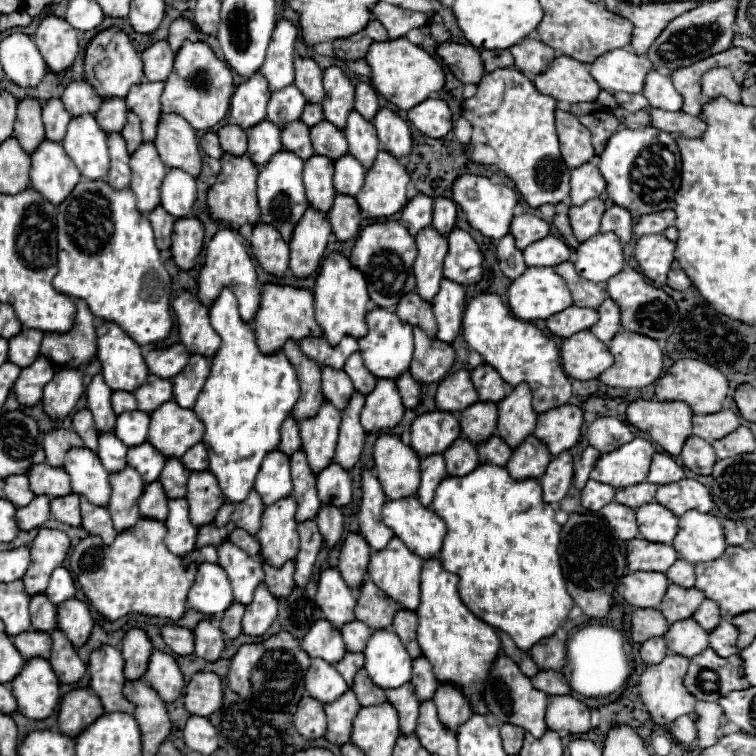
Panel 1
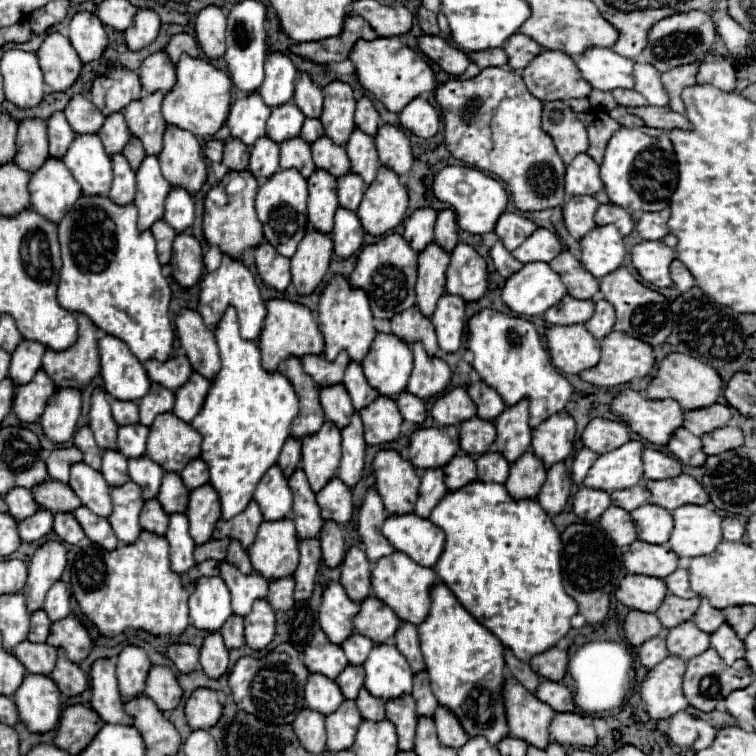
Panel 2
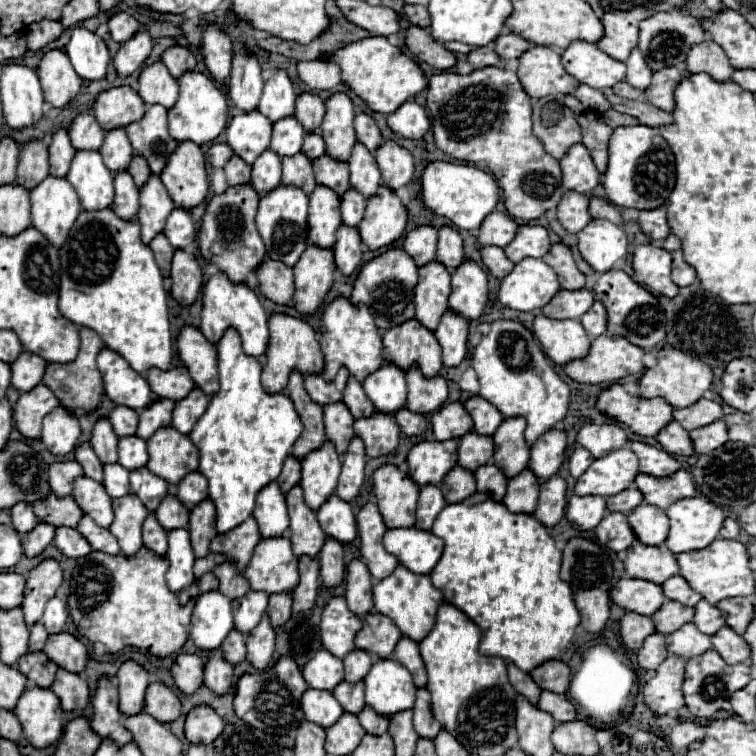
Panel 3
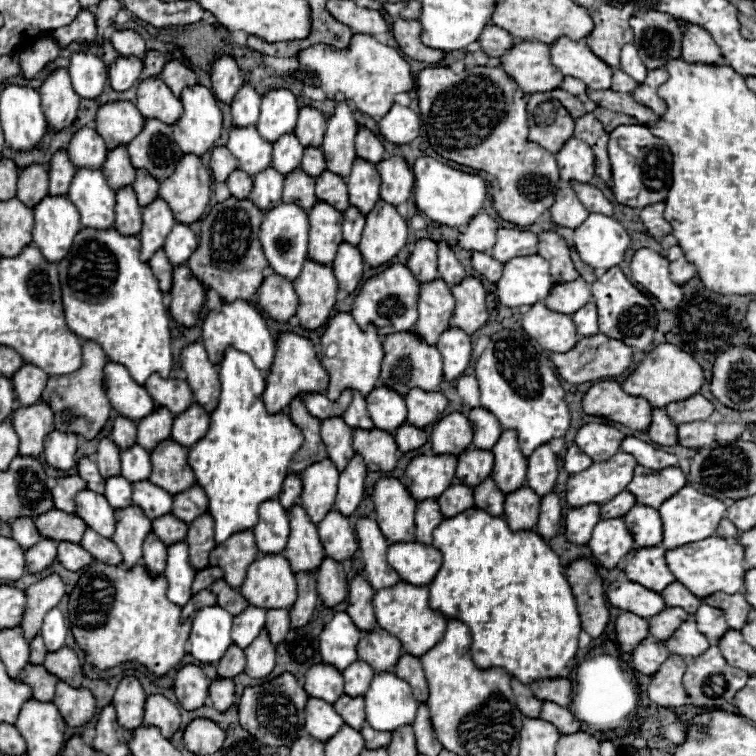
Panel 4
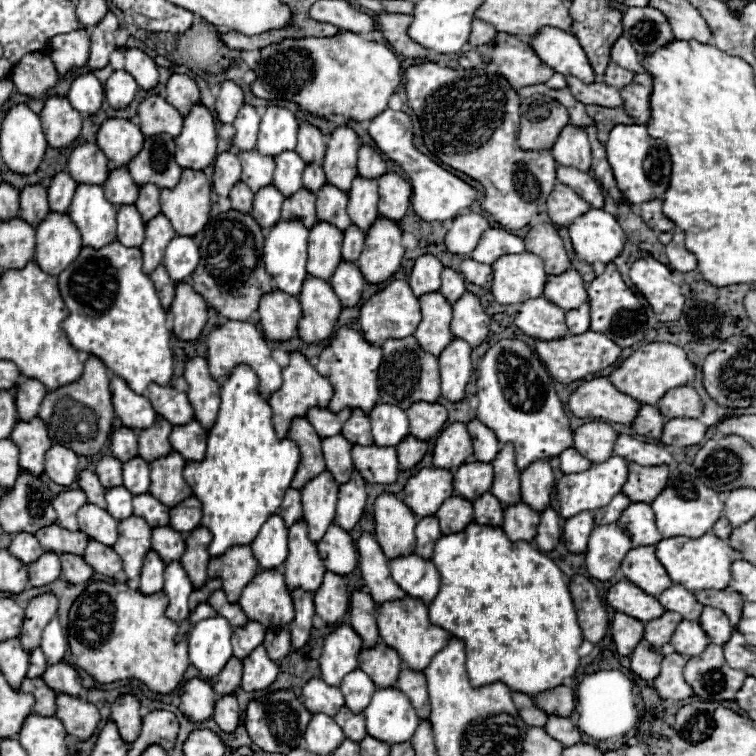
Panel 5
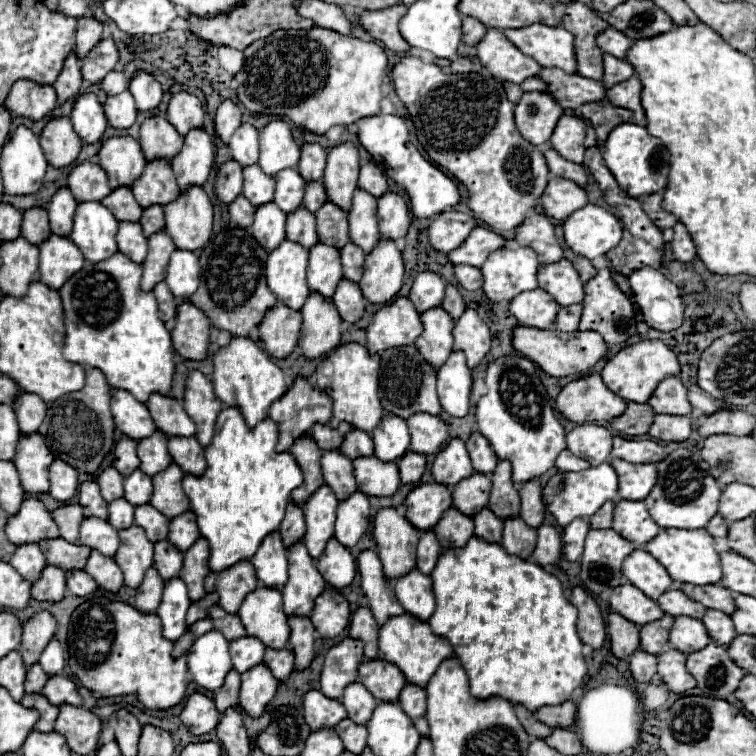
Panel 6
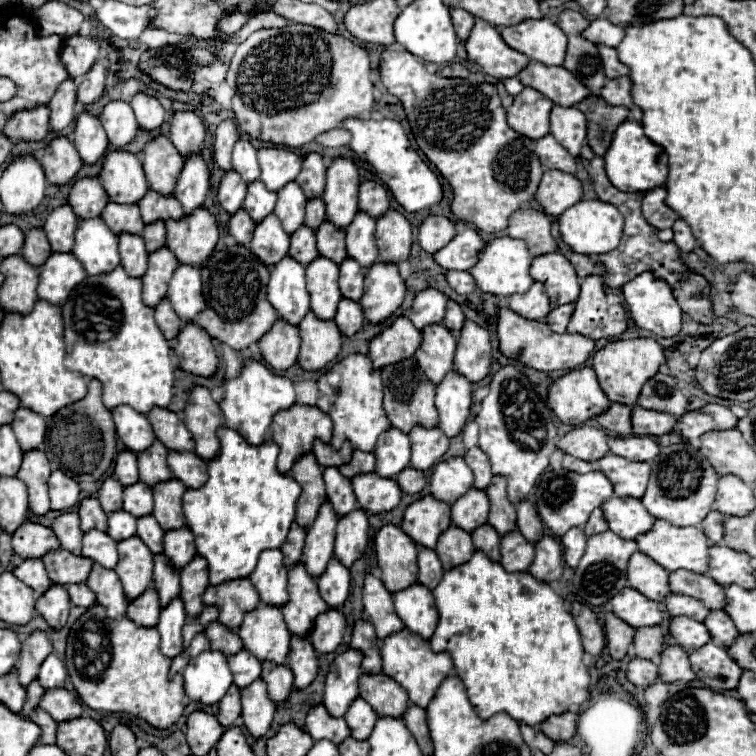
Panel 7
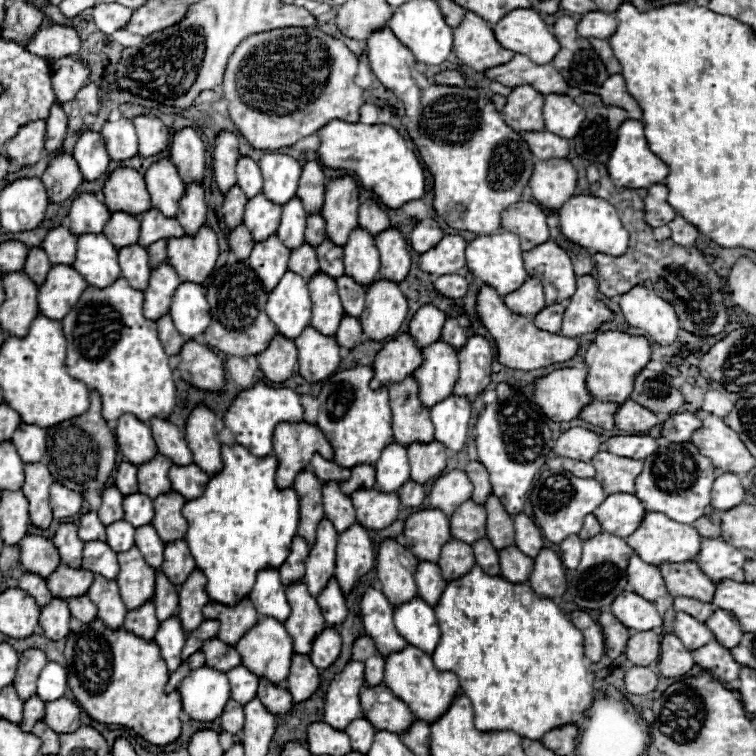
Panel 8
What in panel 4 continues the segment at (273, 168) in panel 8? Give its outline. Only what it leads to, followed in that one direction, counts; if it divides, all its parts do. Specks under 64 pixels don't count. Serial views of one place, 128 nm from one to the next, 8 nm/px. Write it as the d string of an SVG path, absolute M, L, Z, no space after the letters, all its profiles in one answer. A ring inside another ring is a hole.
M272 88L262 96L258 130L268 142L276 142L282 134L292 132L298 118L296 96L286 88Z

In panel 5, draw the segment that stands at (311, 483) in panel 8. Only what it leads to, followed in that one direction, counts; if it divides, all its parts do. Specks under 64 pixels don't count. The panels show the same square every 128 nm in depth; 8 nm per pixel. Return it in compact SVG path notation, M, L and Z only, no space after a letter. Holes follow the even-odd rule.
M294 418L288 436L296 440L300 448L300 462L296 476L292 478L292 488L302 488L310 478L326 470L326 462L320 450L320 436L314 432L308 418Z

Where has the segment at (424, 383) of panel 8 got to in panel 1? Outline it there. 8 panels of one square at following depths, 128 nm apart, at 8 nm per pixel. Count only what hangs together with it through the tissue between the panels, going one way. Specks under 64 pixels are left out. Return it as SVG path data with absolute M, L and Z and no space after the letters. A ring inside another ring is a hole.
M428 226L416 234L418 256L414 260L414 276L416 276L416 292L424 300L432 300L440 290L442 280L442 264L448 252L448 240L436 228Z

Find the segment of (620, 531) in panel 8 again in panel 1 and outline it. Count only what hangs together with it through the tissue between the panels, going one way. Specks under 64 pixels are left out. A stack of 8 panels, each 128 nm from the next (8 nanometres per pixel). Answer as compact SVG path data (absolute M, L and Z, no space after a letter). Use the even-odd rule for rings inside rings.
M658 502L636 508L640 536L650 542L670 544L678 532L678 516Z

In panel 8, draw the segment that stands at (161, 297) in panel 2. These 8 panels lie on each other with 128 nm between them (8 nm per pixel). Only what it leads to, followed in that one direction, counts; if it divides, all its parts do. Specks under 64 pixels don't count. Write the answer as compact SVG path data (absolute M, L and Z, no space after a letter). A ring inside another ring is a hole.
M120 278L116 284L110 284L108 288L92 288L86 286L80 300L76 302L76 308L68 312L68 318L62 320L64 338L68 346L66 366L72 378L82 380L90 390L98 390L102 396L102 416L106 422L118 420L122 414L134 414L138 420L146 422L152 416L168 418L176 404L176 386L174 376L170 368L170 356L164 352L156 322L148 320L142 314L142 302L144 294L128 284L128 280Z

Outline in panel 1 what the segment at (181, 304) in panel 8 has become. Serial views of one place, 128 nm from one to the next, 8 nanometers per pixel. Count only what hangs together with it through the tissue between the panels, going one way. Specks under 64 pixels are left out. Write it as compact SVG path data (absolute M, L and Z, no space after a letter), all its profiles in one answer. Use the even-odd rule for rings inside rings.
M170 168L162 184L160 200L162 208L174 218L190 216L196 200L196 180L180 168Z

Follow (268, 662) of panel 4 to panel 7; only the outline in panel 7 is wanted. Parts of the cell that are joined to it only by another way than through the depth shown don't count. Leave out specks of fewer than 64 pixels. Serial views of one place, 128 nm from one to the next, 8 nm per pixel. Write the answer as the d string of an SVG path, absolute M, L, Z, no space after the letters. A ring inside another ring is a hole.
M262 678L254 680L248 688L240 690L240 698L242 698L242 724L254 738L262 738L268 732L276 710L276 702L268 698L266 682Z

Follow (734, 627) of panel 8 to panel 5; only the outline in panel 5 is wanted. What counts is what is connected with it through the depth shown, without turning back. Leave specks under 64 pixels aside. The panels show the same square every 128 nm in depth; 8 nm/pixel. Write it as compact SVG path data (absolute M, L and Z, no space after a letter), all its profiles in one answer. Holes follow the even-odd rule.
M704 608L698 622L702 624L704 632L708 632L708 640L712 644L720 644L720 646L726 644L726 640L732 636L732 630L734 630L728 616L724 612L720 612L718 608Z

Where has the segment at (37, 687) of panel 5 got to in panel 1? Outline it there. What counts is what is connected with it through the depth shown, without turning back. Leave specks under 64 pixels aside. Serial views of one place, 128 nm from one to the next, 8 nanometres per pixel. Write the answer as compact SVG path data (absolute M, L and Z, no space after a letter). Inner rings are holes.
M26 630L18 636L14 636L12 642L24 660L30 660L34 656L44 656L44 658L50 656L52 640L50 640L48 632L44 634L44 632L36 632L36 630Z

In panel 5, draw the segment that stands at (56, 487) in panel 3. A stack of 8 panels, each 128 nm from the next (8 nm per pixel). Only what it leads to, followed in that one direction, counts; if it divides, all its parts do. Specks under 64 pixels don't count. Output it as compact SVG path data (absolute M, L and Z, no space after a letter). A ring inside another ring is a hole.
M68 488L64 492L60 492L54 500L52 500L52 506L56 510L56 516L60 520L60 526L64 526L66 530L78 530L78 524L76 524L76 512L78 508L86 502L86 496L80 488Z

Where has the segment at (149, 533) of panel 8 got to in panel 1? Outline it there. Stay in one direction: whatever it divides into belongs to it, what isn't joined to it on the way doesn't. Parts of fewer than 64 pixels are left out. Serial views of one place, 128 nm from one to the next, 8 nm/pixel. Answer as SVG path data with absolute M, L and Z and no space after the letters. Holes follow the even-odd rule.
M140 444L140 448L128 448L128 456L126 456L128 464L132 464L132 468L136 468L140 472L140 476L144 478L146 484L158 480L166 458L156 452L156 448L152 448L152 444Z

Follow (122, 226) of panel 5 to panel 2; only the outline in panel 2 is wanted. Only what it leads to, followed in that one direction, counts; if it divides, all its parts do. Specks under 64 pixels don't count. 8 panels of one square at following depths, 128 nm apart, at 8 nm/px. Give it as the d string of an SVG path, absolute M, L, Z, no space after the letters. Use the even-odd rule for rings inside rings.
M120 152L116 156L112 156L112 188L108 198L116 204L130 204L134 200L136 194L136 174L130 168L126 156Z

